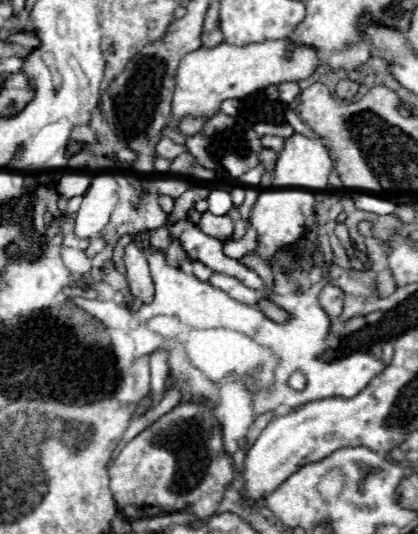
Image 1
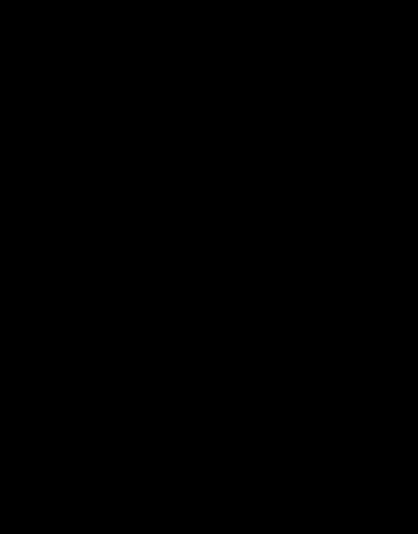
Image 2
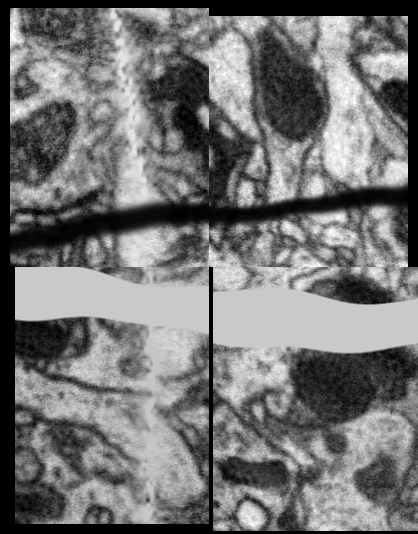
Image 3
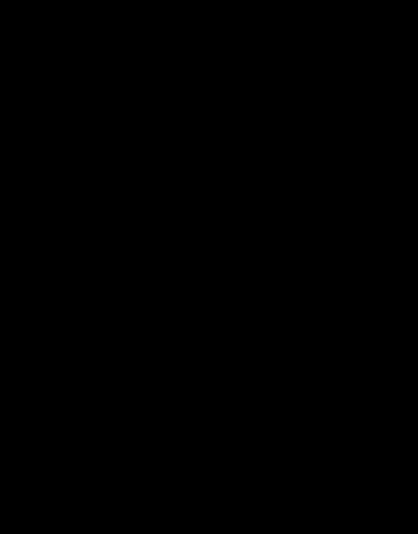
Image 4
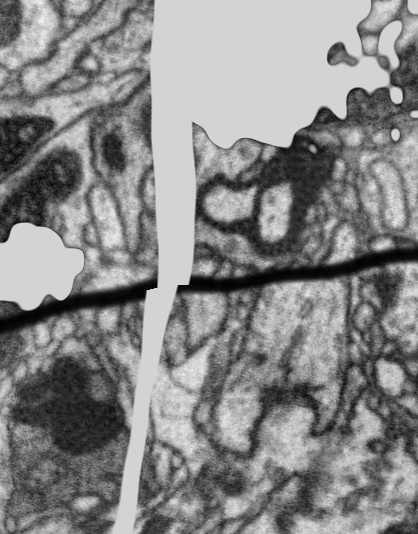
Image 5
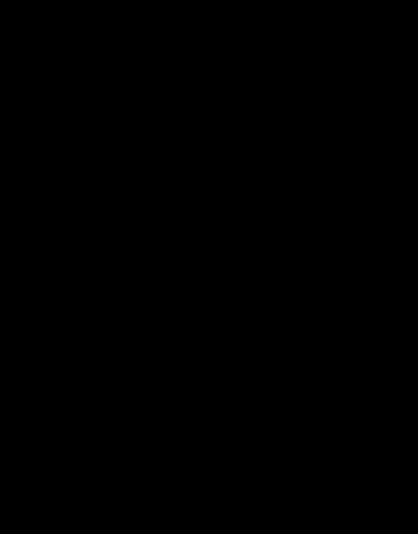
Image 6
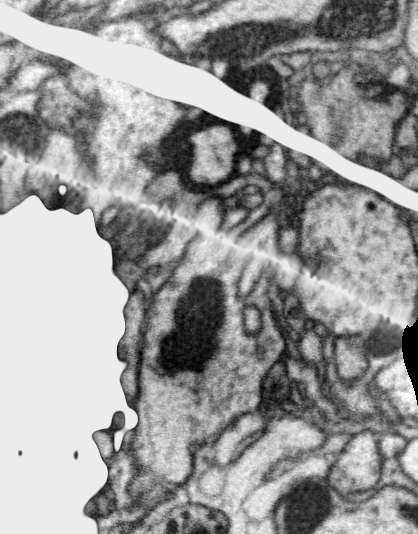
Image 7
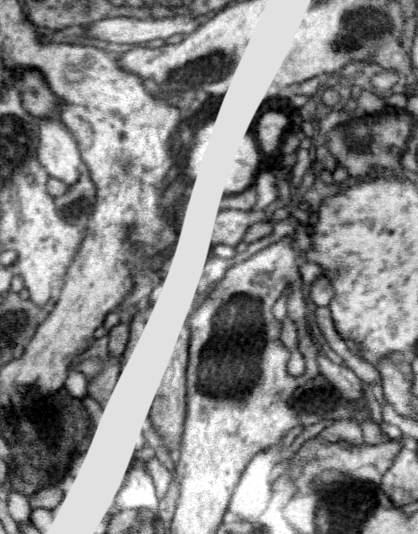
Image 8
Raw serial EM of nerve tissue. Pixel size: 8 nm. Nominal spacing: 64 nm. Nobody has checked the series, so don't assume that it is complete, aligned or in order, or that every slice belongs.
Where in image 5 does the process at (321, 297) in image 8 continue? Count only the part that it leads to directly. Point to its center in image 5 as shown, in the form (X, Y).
(365, 317)

